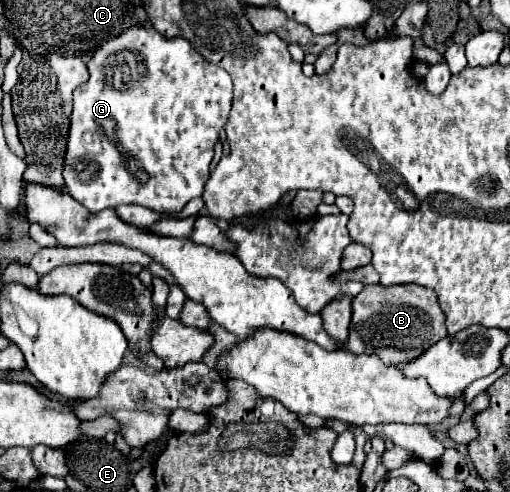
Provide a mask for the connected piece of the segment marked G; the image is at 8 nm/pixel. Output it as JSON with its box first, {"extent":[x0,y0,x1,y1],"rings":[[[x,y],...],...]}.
{"extent":[64,25,230,215],"rings":[[[150,25],[126,27],[120,35],[102,43],[88,59],[88,71],[90,79],[74,91],[64,169],[68,193],[90,213],[134,203],[162,215],[178,215],[190,199],[202,197],[214,145],[230,113],[230,75],[206,61],[184,37],[166,39]]]}

